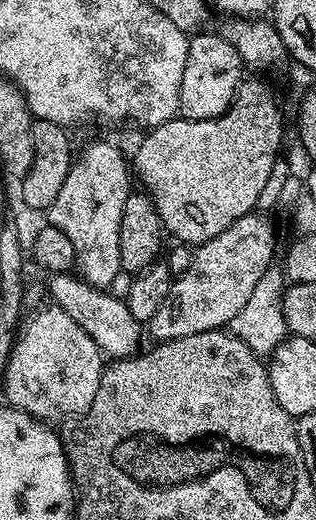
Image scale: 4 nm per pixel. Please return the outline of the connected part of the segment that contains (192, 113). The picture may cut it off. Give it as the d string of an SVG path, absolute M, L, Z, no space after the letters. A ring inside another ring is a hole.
M197 32L189 39L187 68L183 68L180 113L191 120L211 120L223 116L243 81L243 65L239 52L221 32Z

